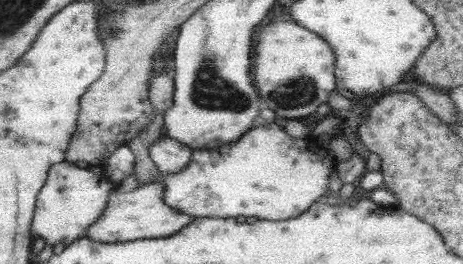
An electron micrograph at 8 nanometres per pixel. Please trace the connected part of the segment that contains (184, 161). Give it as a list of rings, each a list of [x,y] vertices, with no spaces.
[[[163,133],[150,147],[150,154],[155,167],[161,174],[178,172],[187,166],[191,148]]]

